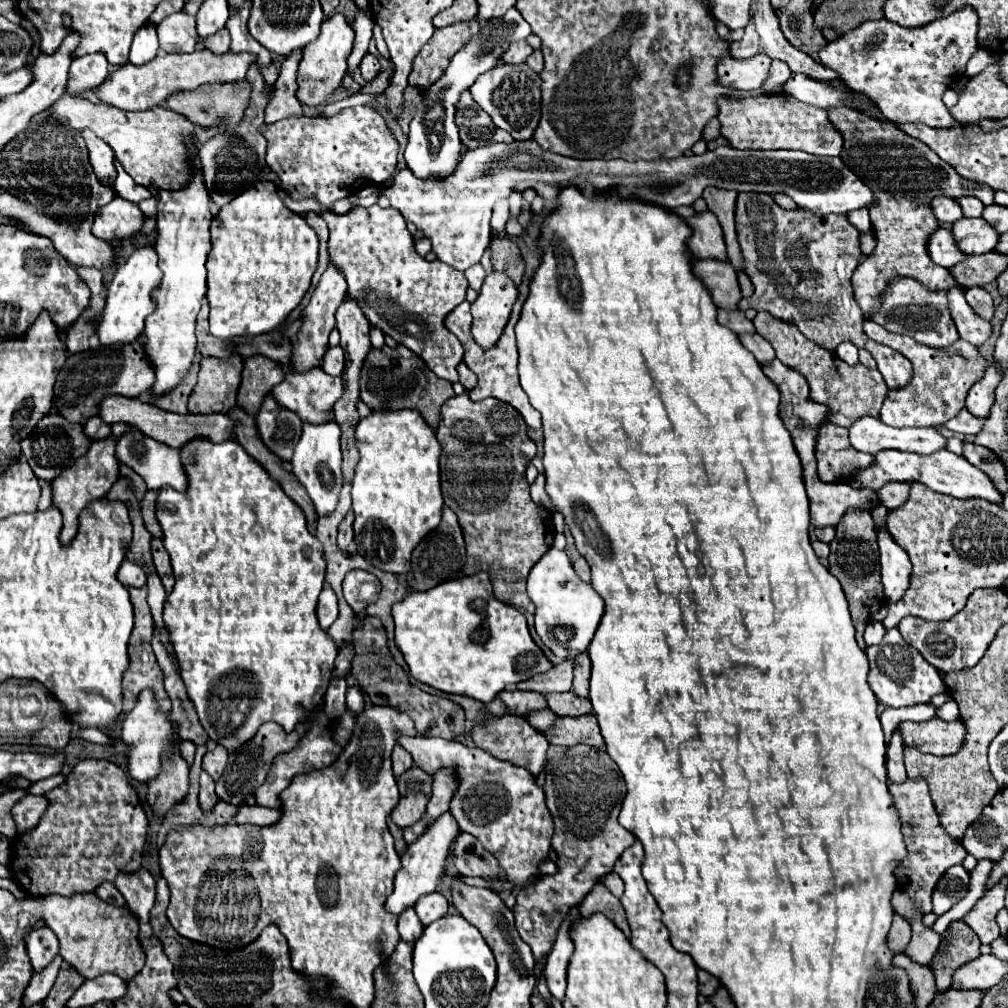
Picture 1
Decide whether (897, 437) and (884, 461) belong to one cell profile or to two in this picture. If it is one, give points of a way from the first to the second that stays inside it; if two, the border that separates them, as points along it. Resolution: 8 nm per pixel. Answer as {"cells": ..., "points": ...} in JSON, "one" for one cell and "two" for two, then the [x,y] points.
{"cells":"two","points":[[874,457],[881,450],[886,449],[924,455],[934,454],[939,450],[946,449]]}

